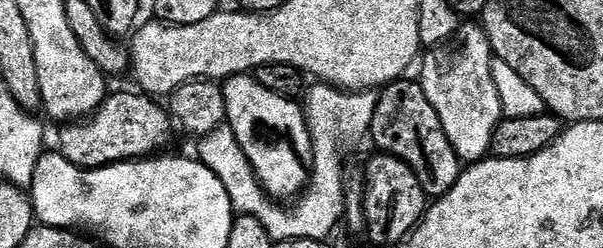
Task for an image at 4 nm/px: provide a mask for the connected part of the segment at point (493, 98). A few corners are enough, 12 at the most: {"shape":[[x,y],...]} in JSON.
{"shape":[[487,31],[422,55],[421,81],[460,163],[492,153],[505,115]]}

